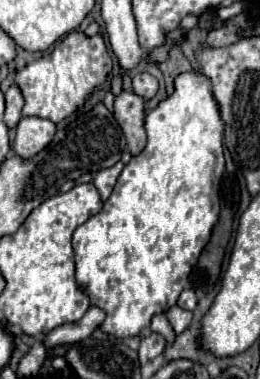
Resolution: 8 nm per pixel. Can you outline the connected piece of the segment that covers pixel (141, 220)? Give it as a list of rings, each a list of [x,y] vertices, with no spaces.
[[[198,71],[176,77],[174,93],[160,101],[156,109],[146,113],[148,143],[138,157],[124,167],[118,183],[100,213],[80,225],[72,237],[76,255],[76,281],[90,297],[92,305],[106,313],[100,331],[110,337],[134,337],[150,329],[154,315],[166,313],[176,305],[182,289],[189,287],[190,271],[196,265],[200,251],[210,239],[212,227],[218,221],[221,197],[214,178],[225,173],[223,154],[224,123],[218,103],[212,97],[210,79]]]

